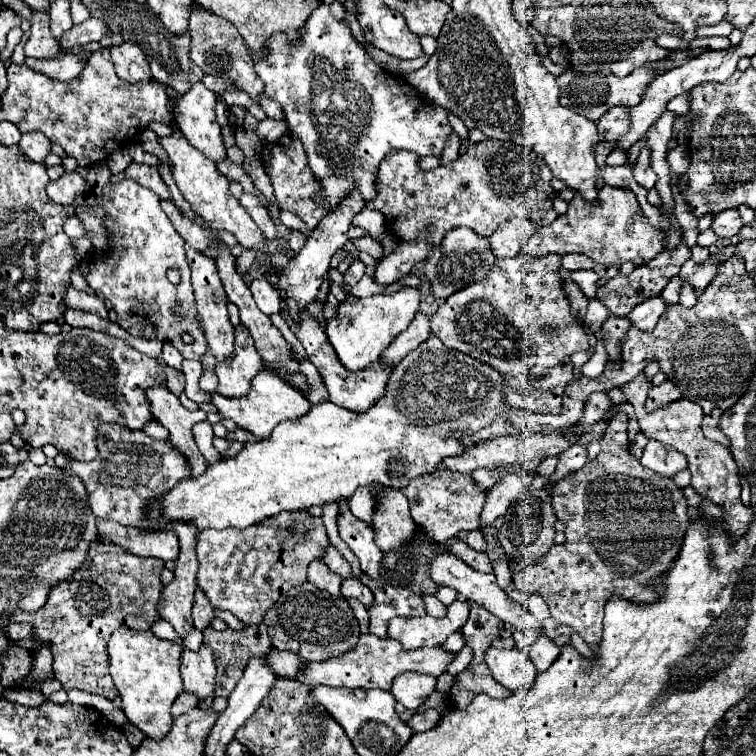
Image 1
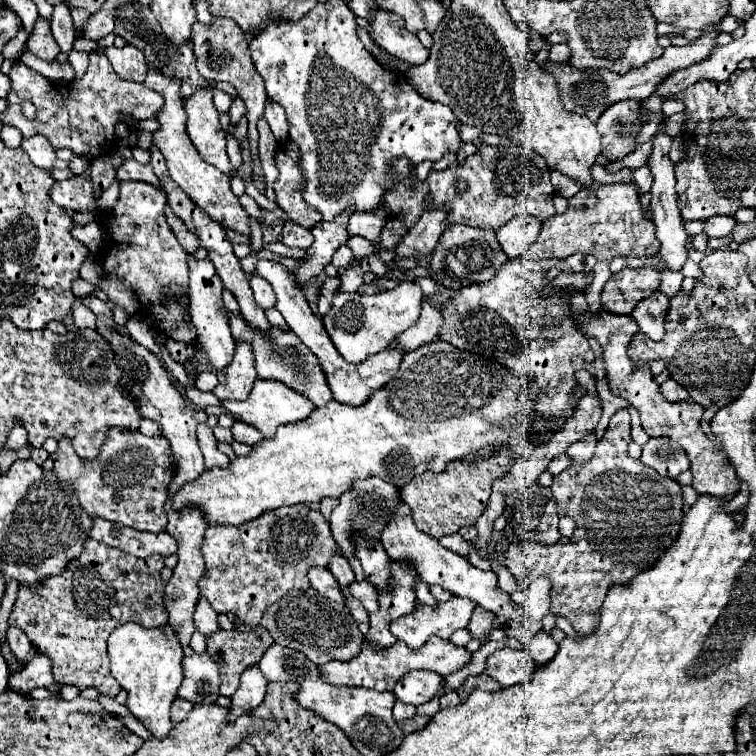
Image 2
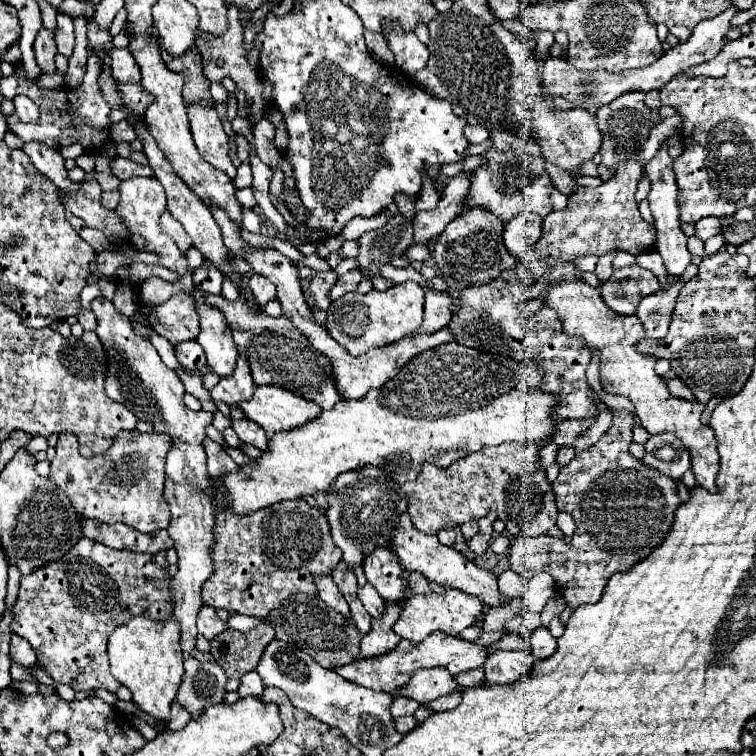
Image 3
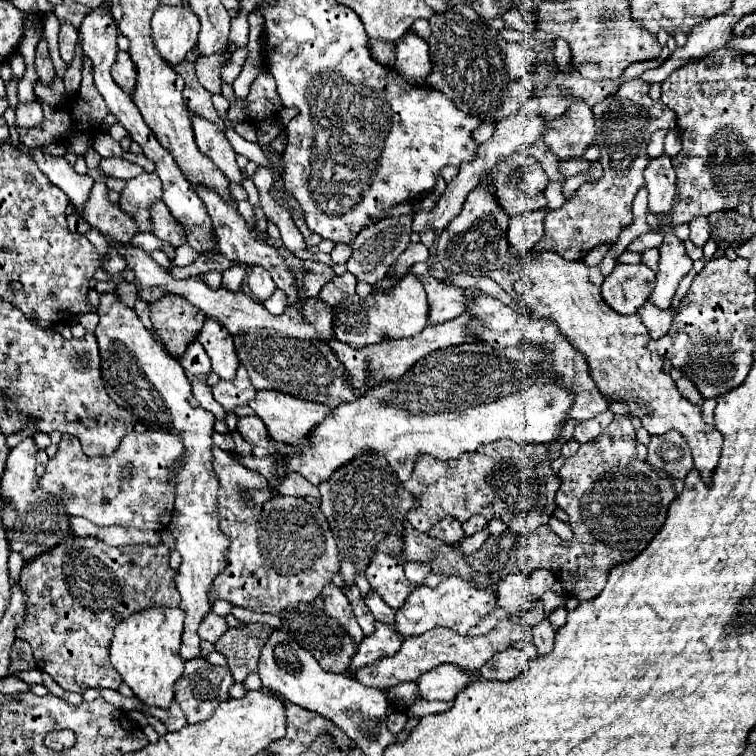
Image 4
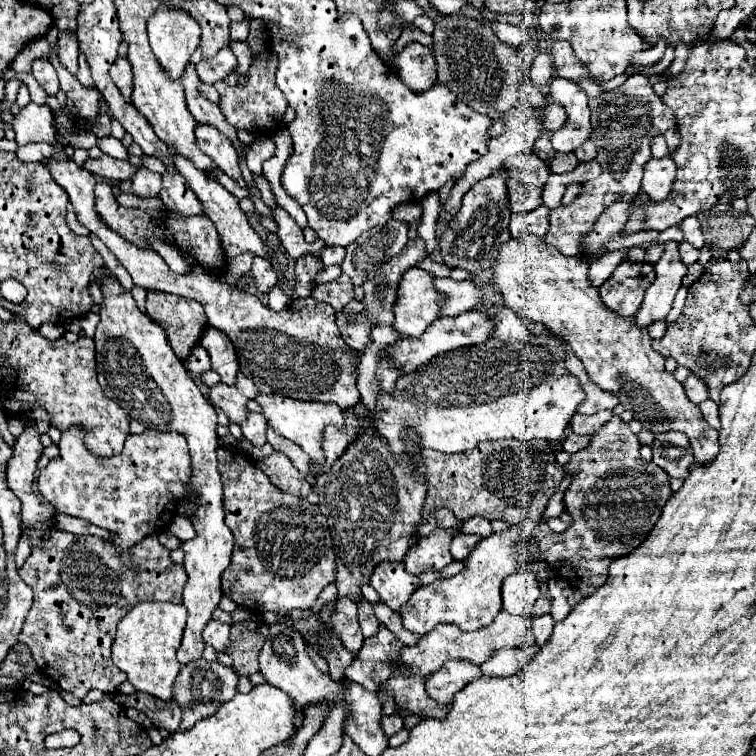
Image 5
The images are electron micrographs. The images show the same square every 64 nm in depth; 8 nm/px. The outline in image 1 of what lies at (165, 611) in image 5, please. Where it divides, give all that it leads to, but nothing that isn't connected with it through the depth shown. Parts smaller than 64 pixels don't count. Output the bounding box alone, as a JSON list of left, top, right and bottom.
[108,628,184,740]

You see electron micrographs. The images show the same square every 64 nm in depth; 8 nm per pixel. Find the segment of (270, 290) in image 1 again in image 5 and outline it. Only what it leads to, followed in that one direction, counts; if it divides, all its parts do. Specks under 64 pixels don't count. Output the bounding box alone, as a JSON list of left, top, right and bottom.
[252,260,276,294]

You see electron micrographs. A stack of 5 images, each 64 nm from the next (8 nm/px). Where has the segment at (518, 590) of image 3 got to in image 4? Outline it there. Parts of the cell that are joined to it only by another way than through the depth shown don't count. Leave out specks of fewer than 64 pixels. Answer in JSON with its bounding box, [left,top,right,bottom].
[496,572,530,614]

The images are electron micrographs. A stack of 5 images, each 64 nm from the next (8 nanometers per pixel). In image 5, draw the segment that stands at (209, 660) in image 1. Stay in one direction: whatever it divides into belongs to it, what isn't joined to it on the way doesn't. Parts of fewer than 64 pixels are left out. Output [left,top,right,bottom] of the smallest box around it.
[174,658,238,730]

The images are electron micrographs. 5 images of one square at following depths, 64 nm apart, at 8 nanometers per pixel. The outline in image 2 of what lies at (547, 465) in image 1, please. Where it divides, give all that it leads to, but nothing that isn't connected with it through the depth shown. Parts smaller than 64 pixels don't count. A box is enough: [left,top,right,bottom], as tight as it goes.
[548,454,570,476]

